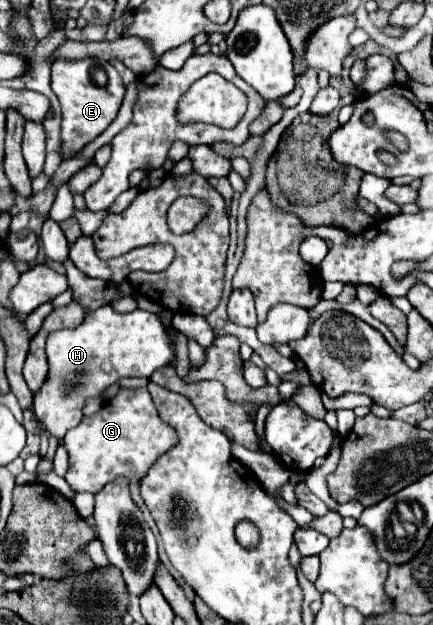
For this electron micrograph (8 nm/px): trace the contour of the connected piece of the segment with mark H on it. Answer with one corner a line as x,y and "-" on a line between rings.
111,306
87,312
83,322
75,328
51,332
47,336
45,352
49,374
33,396
33,410
41,426
55,438
63,438
69,428
81,422
83,406
89,398
99,398
111,384
117,384
127,376
149,378
155,368
161,368
175,358
159,316
141,308
119,314

